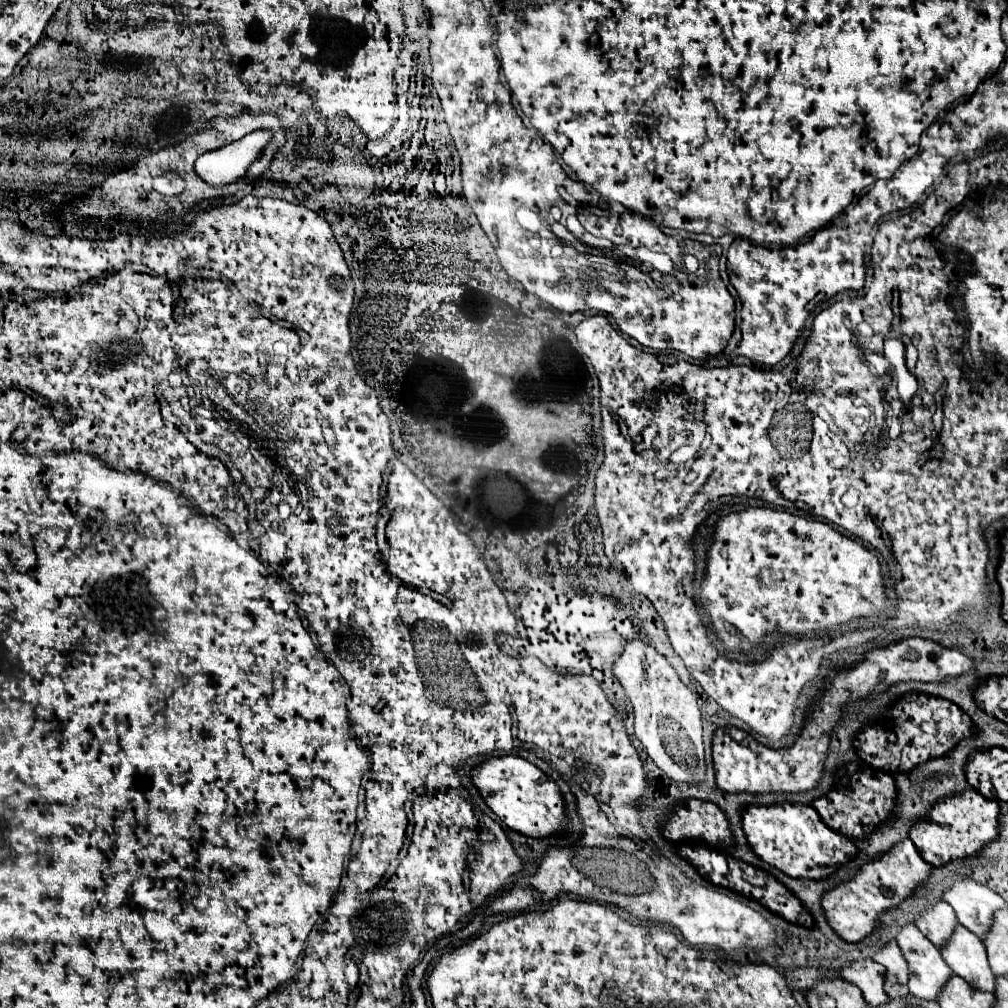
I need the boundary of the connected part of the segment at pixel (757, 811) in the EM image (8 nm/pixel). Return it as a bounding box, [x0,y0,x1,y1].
[742,804,858,880]

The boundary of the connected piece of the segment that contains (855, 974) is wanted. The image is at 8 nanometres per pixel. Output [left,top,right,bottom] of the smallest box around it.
[840,960,888,1006]

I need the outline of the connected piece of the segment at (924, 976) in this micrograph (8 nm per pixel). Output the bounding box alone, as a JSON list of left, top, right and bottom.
[896,924,952,1002]

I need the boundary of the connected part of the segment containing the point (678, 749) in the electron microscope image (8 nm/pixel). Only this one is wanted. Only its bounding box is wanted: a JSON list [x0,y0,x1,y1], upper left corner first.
[614,640,706,786]

